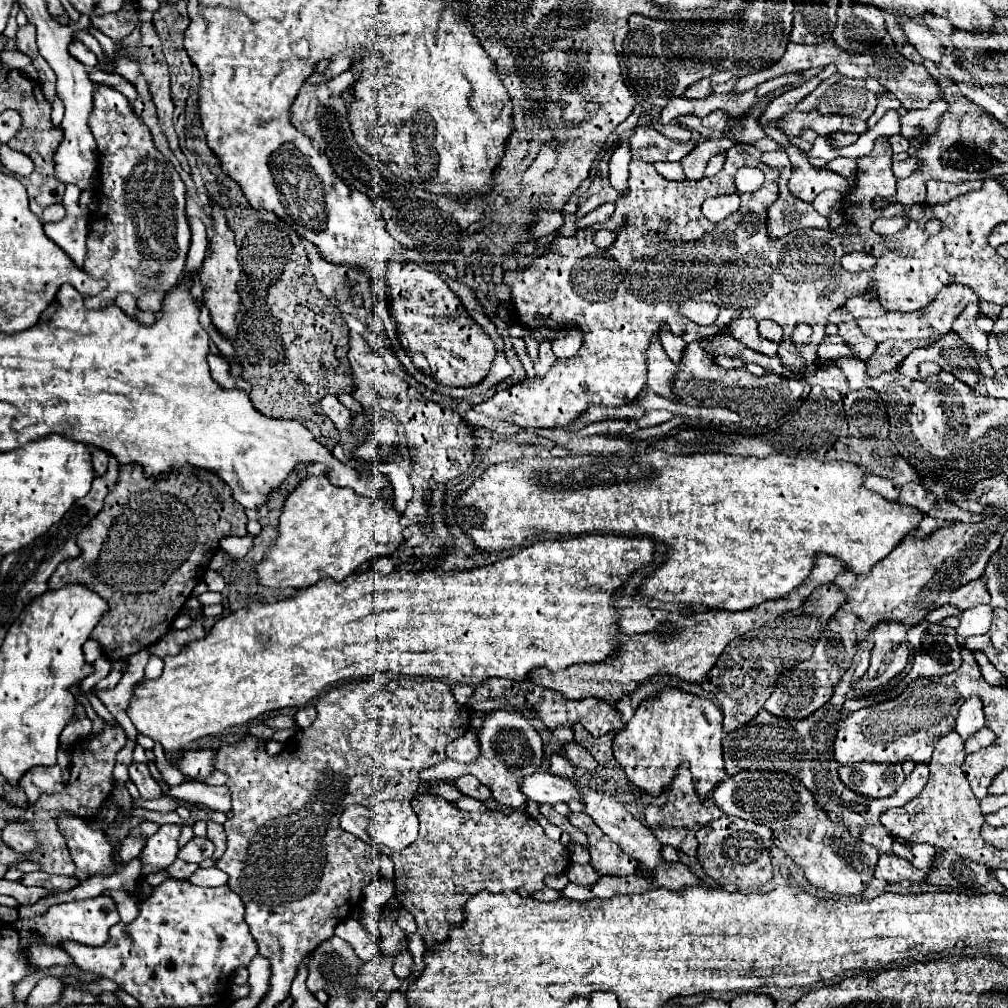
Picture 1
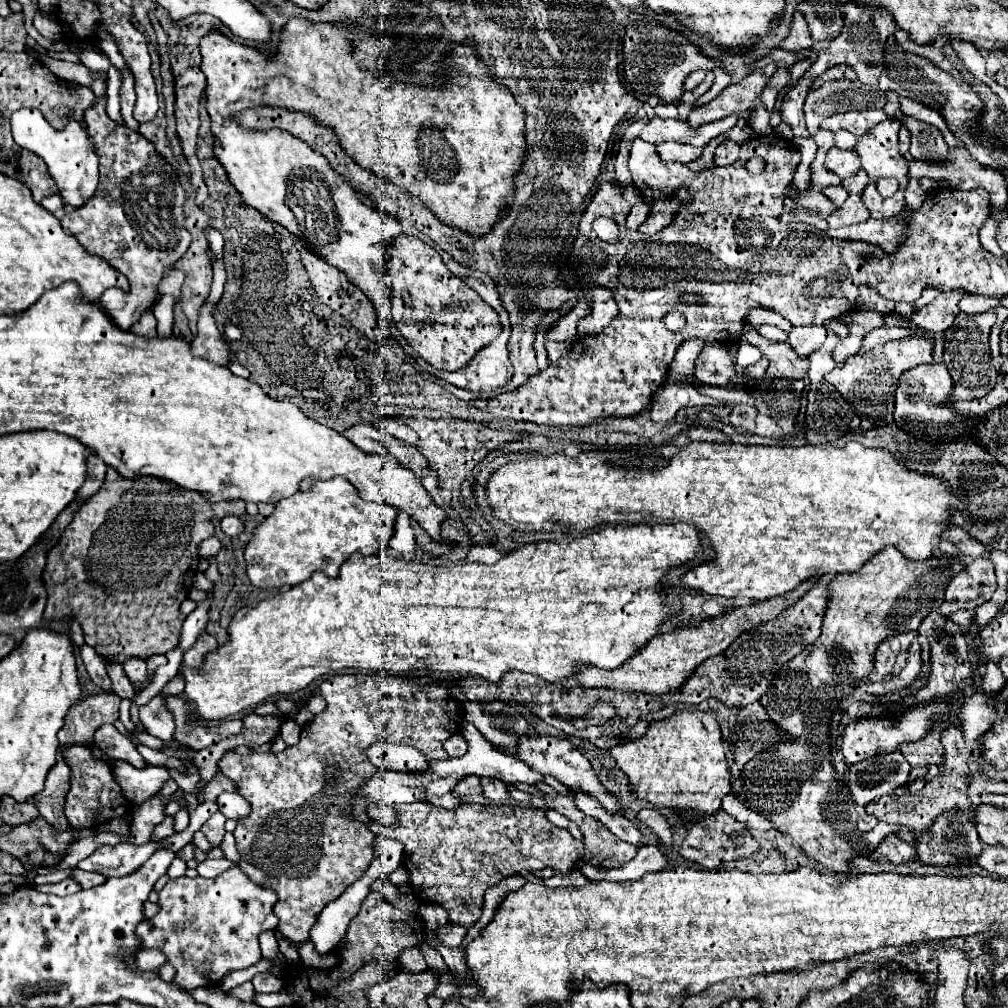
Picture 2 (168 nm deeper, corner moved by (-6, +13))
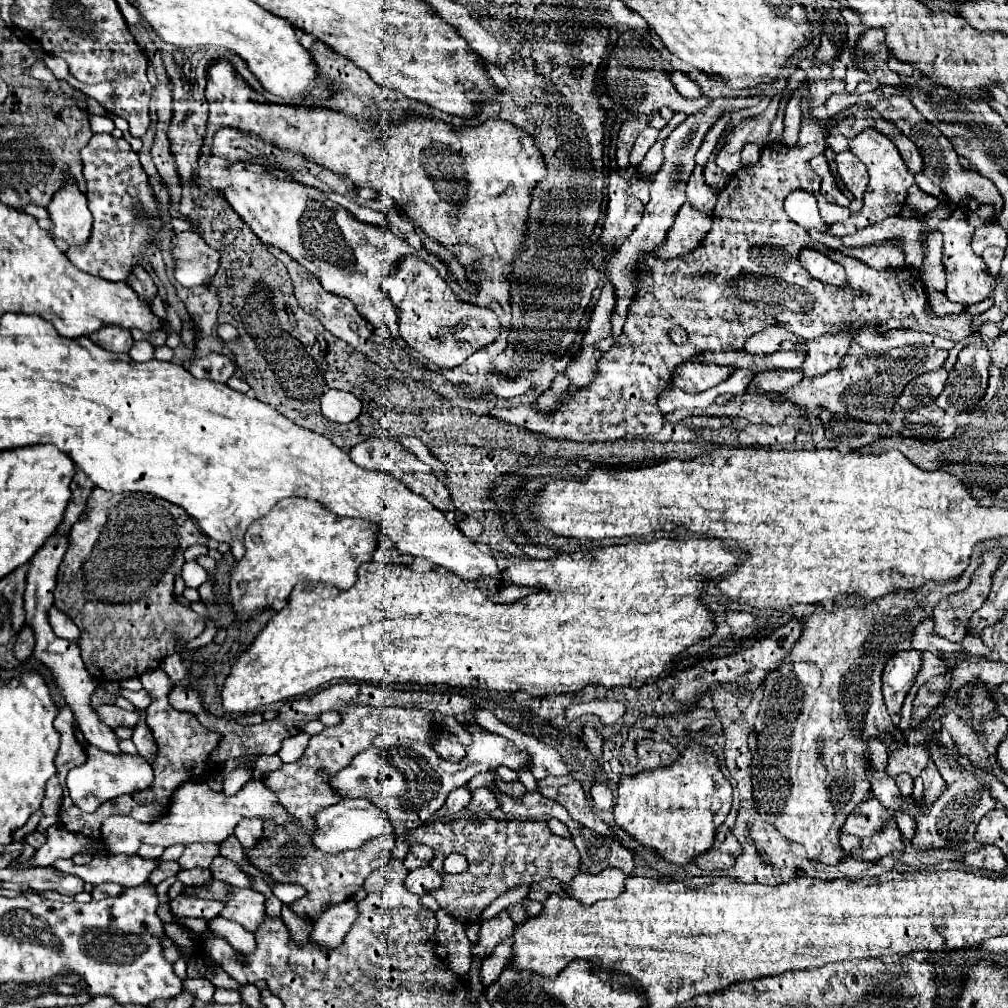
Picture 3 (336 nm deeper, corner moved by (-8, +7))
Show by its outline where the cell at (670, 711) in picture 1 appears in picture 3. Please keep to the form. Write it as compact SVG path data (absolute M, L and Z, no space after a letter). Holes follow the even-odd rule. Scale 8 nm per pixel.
M691 744L681 758L669 766L669 768L659 768L653 772L641 772L637 776L621 776L621 782L617 786L617 798L613 806L613 816L615 824L623 828L631 838L635 838L641 846L653 848L659 852L659 856L665 862L671 864L689 864L693 858L705 854L711 844L717 828L725 822L727 814L731 808L731 784L729 780L721 774L717 766L717 758L713 756L711 750L695 750Z

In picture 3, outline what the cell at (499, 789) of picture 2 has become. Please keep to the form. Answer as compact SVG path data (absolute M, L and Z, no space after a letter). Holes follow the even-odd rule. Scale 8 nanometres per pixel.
M477 788L477 790L473 790L471 802L465 808L471 810L471 812L485 812L485 814L489 814L491 810L497 808L495 794L489 788Z

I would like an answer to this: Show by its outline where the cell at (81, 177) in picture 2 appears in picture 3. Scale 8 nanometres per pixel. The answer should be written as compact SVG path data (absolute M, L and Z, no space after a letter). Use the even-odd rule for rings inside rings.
M65 176L65 184L63 184L63 190L59 190L51 204L47 206L47 212L49 212L49 218L53 222L53 238L61 238L65 240L67 246L85 246L91 238L91 212L87 208L87 196L79 192L77 184L73 178Z

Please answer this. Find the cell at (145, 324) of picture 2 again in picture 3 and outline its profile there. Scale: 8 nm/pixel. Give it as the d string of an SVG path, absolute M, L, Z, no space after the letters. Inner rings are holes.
M135 342L129 350L129 356L135 362L147 362L153 358L153 346L149 342Z

